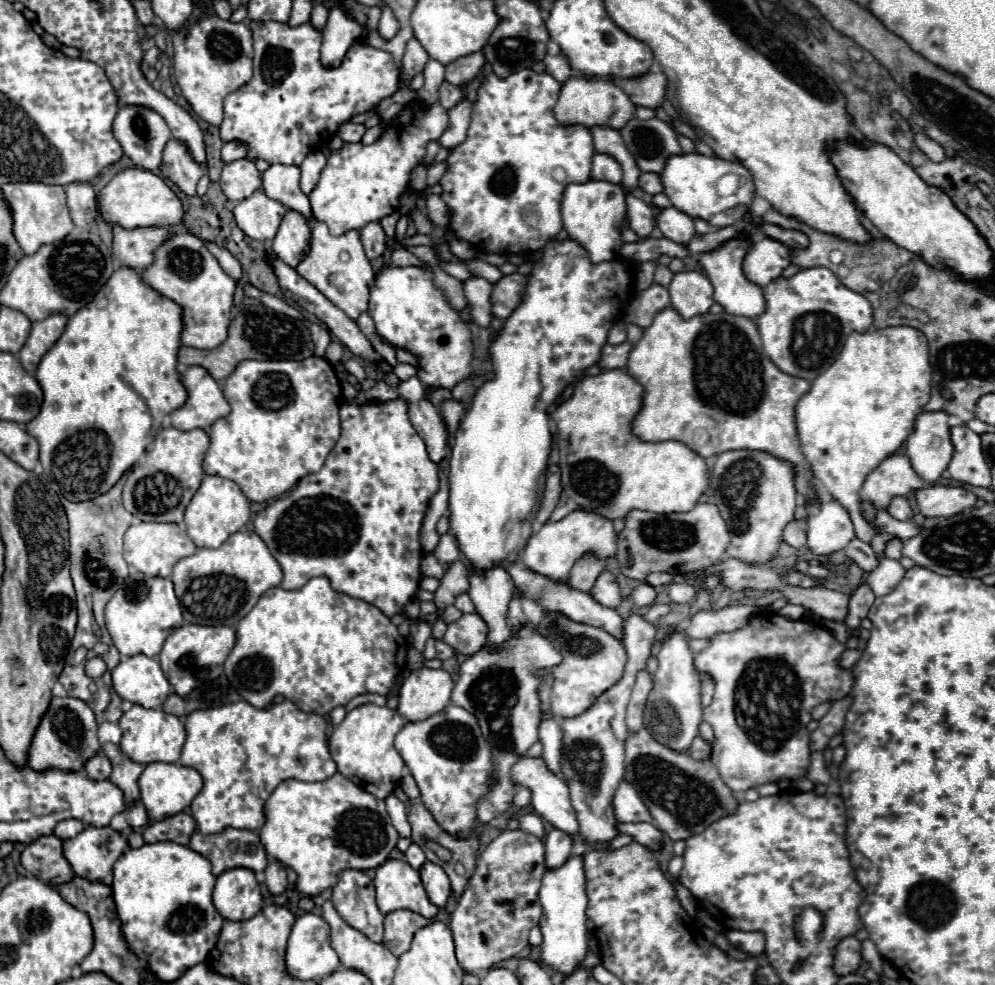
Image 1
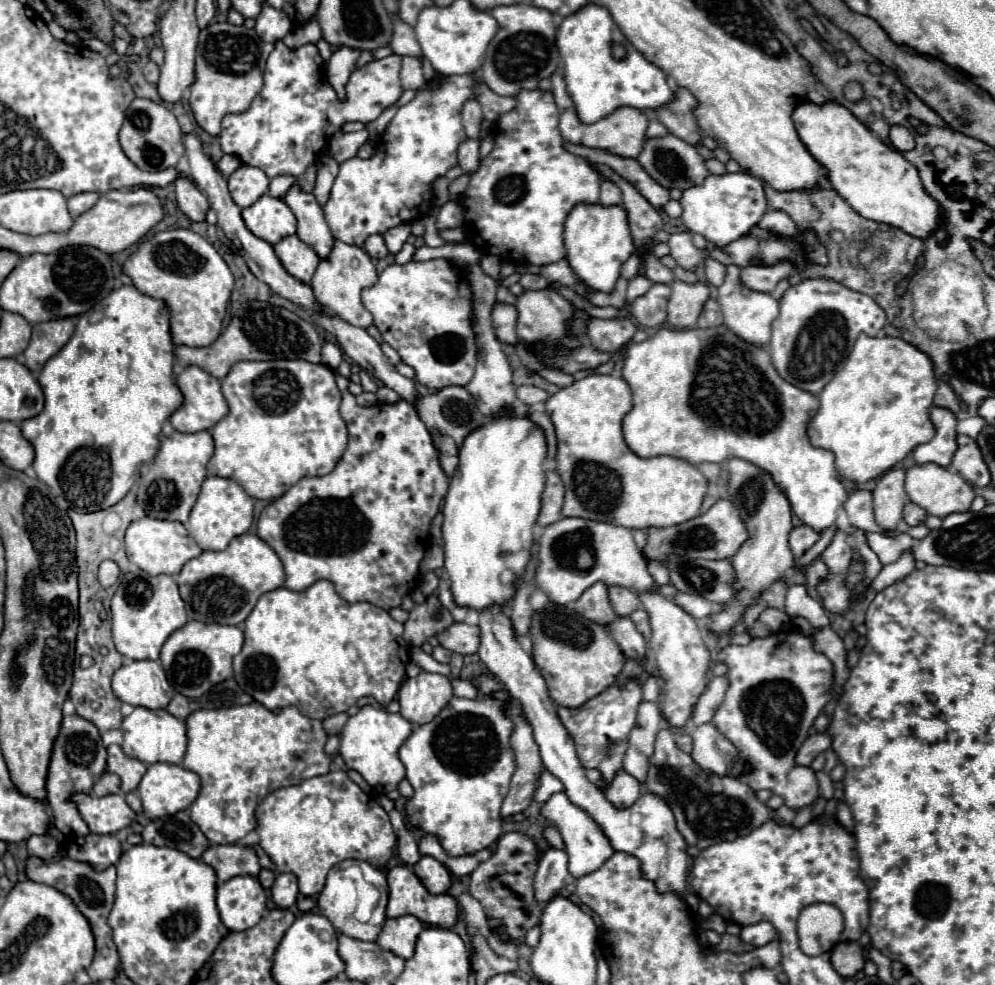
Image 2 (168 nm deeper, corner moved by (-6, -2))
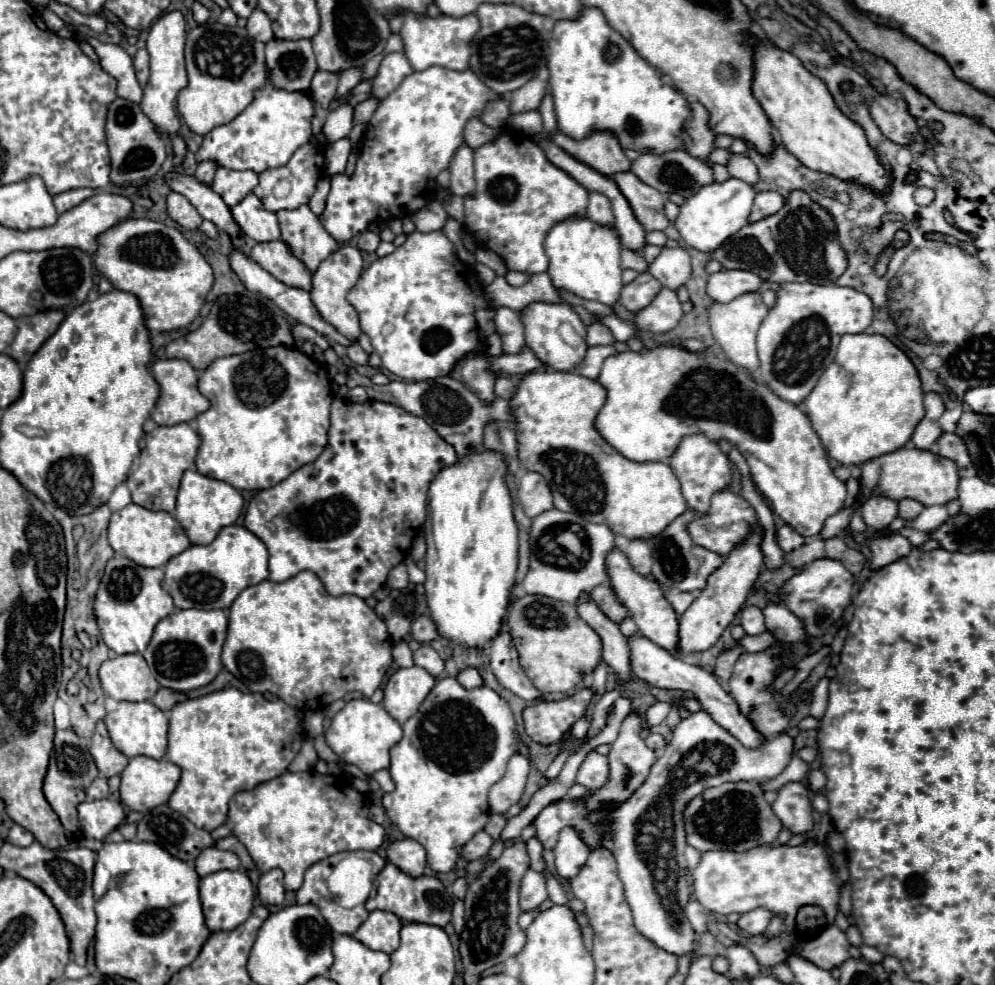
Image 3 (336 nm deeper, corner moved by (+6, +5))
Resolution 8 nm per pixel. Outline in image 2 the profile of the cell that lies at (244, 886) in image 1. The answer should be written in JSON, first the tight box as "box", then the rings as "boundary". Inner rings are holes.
{"box":[216,878,266,932],"boundary":[[[230,878],[218,886],[216,906],[230,932],[244,932],[256,926],[266,910],[266,892],[258,878]]]}

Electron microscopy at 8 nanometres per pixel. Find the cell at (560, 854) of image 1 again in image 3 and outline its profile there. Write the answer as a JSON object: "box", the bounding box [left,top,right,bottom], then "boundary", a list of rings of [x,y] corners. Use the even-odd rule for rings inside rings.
{"box":[520,869,548,911],"boundary":[[[528,869],[524,873],[522,883],[520,883],[520,907],[522,907],[522,911],[536,909],[544,899],[548,899],[546,875],[540,871]]]}

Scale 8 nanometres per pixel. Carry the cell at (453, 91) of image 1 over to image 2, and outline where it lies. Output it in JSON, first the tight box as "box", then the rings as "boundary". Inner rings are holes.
{"box":[462,100,484,140],"boundary":[[[468,100],[464,110],[462,110],[462,122],[466,128],[466,136],[480,140],[480,124],[482,124],[484,116],[482,116],[482,108],[476,100]]]}

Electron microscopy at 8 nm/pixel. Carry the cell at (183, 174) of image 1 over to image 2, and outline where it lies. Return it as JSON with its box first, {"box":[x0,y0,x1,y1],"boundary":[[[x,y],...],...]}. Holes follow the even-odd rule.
{"box":[174,178,210,222],"boundary":[[[180,178],[174,182],[176,188],[176,204],[178,208],[192,220],[192,222],[204,222],[206,212],[210,208],[208,198],[194,186],[190,178]]]}

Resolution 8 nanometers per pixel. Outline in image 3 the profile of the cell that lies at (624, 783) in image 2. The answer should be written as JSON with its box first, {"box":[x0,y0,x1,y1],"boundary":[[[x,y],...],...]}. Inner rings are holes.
{"box":[576,753,608,791],"boundary":[[[588,753],[578,775],[576,783],[588,787],[590,791],[596,791],[608,783],[608,759],[598,753]]]}

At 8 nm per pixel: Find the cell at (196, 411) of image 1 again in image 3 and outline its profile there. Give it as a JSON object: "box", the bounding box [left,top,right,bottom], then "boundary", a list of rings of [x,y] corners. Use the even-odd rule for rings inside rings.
{"box":[152,359,210,425],"boundary":[[[162,359],[162,361],[156,361],[152,365],[152,373],[154,373],[156,381],[160,383],[160,399],[152,411],[152,419],[158,425],[188,423],[196,415],[204,413],[210,407],[208,399],[204,399],[204,395],[200,395],[200,391],[198,391],[198,385],[196,385],[198,373],[188,361],[184,361],[184,359]]]}

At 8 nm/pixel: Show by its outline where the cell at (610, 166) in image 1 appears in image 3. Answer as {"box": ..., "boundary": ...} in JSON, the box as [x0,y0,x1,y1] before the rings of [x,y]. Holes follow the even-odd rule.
{"box":[586,191,614,225],"boundary":[[[592,191],[590,193],[590,203],[588,203],[588,209],[586,209],[586,217],[596,221],[596,223],[602,223],[602,225],[614,225],[610,199],[602,193]]]}

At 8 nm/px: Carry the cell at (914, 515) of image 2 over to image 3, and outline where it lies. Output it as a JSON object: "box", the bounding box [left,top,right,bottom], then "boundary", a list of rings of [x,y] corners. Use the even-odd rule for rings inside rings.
{"box":[898,499,924,519],"boundary":[[[900,499],[898,501],[898,517],[902,517],[902,519],[914,519],[914,517],[918,517],[918,513],[924,509],[924,505],[922,503],[918,503],[918,501],[914,501],[914,499]]]}

